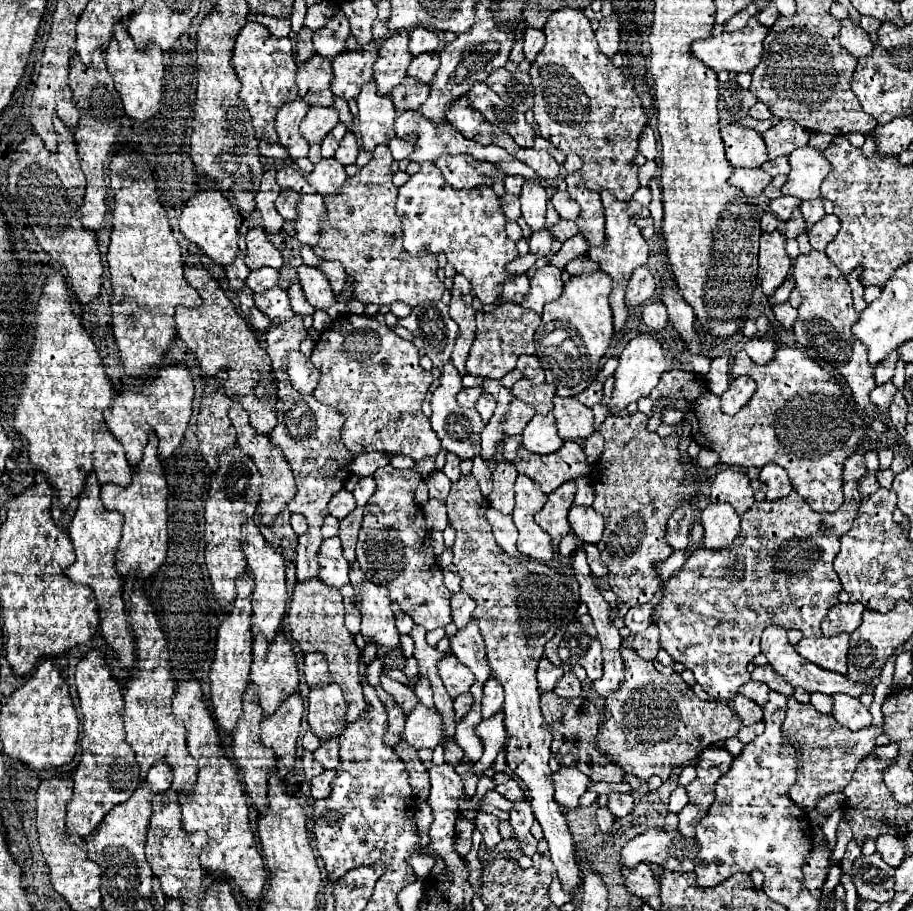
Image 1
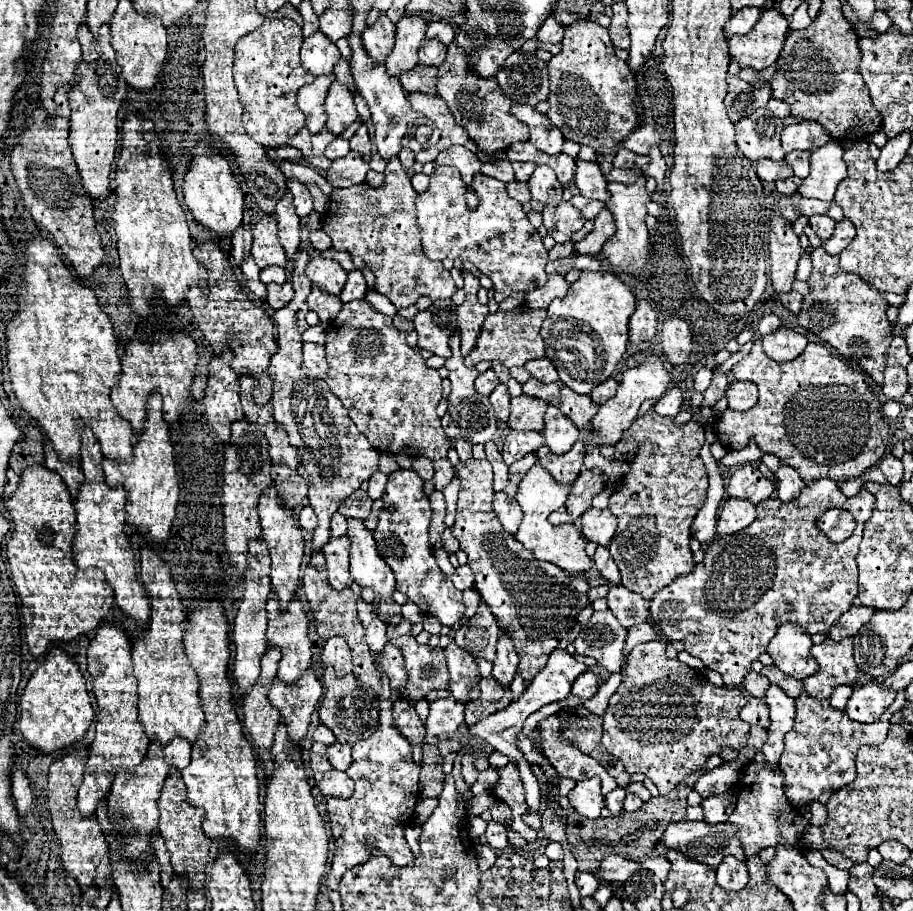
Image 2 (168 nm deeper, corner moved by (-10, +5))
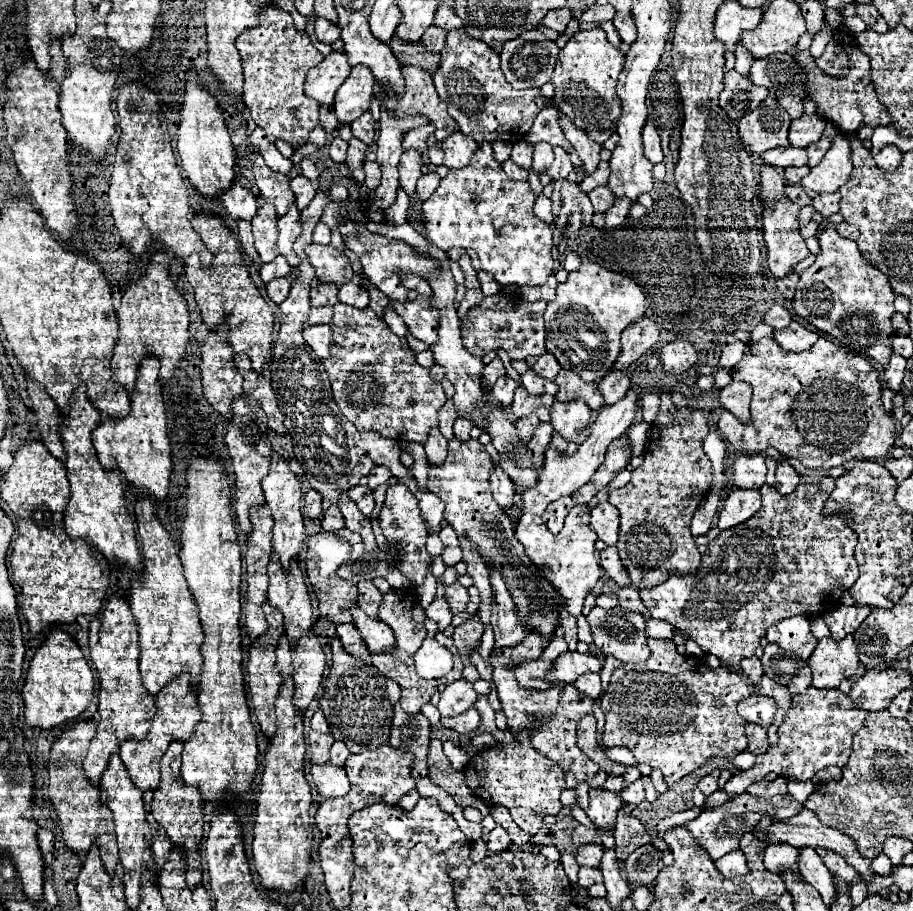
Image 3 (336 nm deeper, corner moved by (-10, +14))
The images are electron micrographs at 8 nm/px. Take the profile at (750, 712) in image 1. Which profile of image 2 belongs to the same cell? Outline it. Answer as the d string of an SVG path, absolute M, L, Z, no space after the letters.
M748 697L748 703L740 709L740 719L750 723L750 725L768 727L768 723L770 723L770 719L768 719L768 705L762 699Z

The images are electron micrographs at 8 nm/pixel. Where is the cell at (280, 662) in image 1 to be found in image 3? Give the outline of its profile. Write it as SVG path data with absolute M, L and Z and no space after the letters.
M272 554L268 576L270 576L268 602L270 606L284 614L286 636L292 644L296 644L302 638L302 634L312 628L312 606L308 586L304 582L298 560L292 560L286 572L284 568L280 568L280 562Z

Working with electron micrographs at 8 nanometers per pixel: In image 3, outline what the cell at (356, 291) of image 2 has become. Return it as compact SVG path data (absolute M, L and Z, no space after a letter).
M348 282L344 286L340 286L340 292L338 292L338 300L348 304L348 306L354 306L354 308L368 308L368 296L366 296L366 290Z

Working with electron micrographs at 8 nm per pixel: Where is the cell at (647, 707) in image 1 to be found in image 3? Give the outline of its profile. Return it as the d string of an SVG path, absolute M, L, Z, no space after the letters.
M648 638L652 650L646 662L622 662L610 676L610 684L600 698L600 708L606 714L604 746L624 746L632 750L638 764L648 764L664 774L664 782L670 786L686 774L700 768L708 758L734 758L748 746L744 734L744 718L736 712L740 700L752 694L748 678L730 666L710 668L704 658L690 654L678 654L672 640Z

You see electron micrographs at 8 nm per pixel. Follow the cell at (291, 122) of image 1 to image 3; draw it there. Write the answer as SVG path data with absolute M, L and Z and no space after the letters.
M332 50L318 66L314 66L308 72L304 90L310 98L318 100L320 104L332 106L334 94L340 88L340 84L344 84L350 70L352 70L352 66L346 60L346 52Z

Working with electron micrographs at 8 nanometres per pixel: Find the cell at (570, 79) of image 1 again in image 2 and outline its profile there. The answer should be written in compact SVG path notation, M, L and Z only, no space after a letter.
M588 17L574 21L572 25L566 27L562 51L548 61L548 71L550 71L550 97L548 97L550 121L564 133L566 139L580 145L590 145L596 151L596 163L600 165L600 171L606 175L608 171L614 169L612 159L622 147L622 141L640 125L640 113L636 105L638 91L632 69L628 67L628 63L616 57L614 45L610 43L608 37L608 29L596 23L592 17Z

